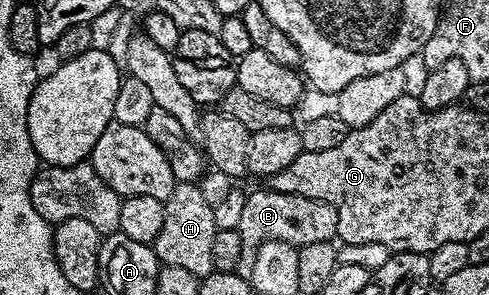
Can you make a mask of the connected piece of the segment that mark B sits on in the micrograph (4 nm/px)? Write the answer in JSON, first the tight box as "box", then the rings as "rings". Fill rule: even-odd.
{"box":[237,187,338,248],"rings":[[[267,187],[249,192],[244,199],[242,219],[238,223],[237,231],[242,235],[242,247],[258,248],[264,241],[285,241],[294,246],[309,245],[332,241],[338,234],[338,211],[330,203],[310,199],[306,195],[290,195],[282,191],[274,191]]]}

